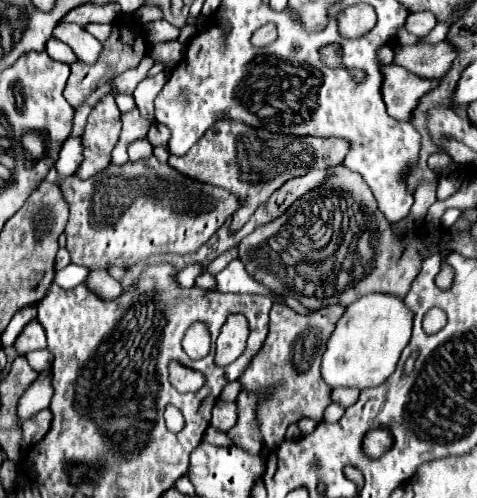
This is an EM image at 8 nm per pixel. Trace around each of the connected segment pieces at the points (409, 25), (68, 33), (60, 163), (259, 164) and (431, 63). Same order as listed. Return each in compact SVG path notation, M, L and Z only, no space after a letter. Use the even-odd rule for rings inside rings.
M422 11L422 13L410 13L408 19L406 19L406 29L410 33L414 33L416 37L424 37L428 35L436 25L436 17L432 17L432 13L428 11Z
M60 23L54 29L54 37L58 37L60 41L64 41L66 45L70 45L76 53L76 57L84 63L96 63L104 45L102 41L98 41L96 37L92 37L84 27L80 25L64 25Z
M74 137L74 139L68 139L64 145L62 145L62 151L60 151L60 157L56 161L56 171L58 171L58 185L64 181L64 177L70 177L78 165L80 165L80 157L82 157L82 145L80 145L80 137Z
M216 121L186 155L170 155L170 165L186 177L228 189L228 193L240 197L240 209L232 217L232 227L240 229L252 217L256 207L284 181L306 175L312 169L340 165L346 151L348 145L342 145L342 139L278 135L264 129L252 129L238 121Z
M446 41L436 45L400 45L394 51L394 63L424 79L440 79L452 65L456 51Z

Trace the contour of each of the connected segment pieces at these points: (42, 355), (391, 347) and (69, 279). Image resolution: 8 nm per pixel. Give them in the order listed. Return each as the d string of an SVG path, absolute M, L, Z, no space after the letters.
M42 349L42 351L30 351L26 353L26 359L28 363L38 371L50 371L50 365L52 365L52 353L48 349Z
M370 293L346 307L322 355L322 379L328 387L370 389L382 385L396 369L402 349L412 333L412 313L402 299Z
M70 263L68 267L64 267L62 271L56 271L56 277L54 277L54 283L58 283L60 287L64 289L70 289L70 287L76 287L80 283L86 283L86 275L90 275L92 269L84 267L84 265L76 265L76 263Z

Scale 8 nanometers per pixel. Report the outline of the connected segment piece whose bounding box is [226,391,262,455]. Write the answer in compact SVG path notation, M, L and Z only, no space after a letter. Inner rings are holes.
M242 391L236 399L236 407L238 407L238 421L226 435L232 439L236 447L244 449L246 453L260 455L262 435L256 427L256 395Z

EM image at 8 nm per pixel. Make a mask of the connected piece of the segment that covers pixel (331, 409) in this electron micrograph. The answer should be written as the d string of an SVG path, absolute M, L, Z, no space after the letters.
M331 403L324 412L323 421L336 422L344 414L345 409L336 403Z

